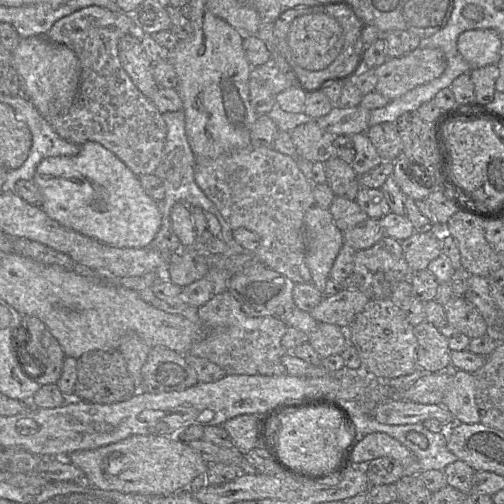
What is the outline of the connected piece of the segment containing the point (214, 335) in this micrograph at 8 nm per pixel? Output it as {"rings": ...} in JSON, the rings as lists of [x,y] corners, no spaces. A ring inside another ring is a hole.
{"rings":[[[229,291],[214,296],[195,309],[195,317],[204,326],[206,333],[188,354],[217,364],[227,375],[278,376],[286,373],[281,358],[287,353],[282,346],[287,325],[280,319],[247,315]]]}

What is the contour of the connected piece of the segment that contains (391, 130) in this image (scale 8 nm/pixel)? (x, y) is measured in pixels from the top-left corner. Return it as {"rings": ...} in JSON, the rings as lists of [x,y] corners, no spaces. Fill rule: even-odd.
{"rings":[[[383,122],[365,132],[383,161],[395,161],[402,156],[403,144],[395,122]]]}

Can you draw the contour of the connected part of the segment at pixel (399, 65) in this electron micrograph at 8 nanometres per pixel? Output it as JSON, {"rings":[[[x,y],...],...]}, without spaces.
{"rings":[[[416,48],[410,53],[388,58],[382,65],[375,67],[377,84],[375,91],[389,100],[395,99],[420,85],[440,77],[446,68],[446,59],[438,48]]]}

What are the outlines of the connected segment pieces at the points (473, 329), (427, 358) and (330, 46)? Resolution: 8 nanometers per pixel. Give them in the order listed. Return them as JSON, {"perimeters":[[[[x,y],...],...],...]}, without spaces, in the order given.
{"perimeters":[[[[452,297],[444,305],[448,325],[470,339],[487,333],[487,325],[477,308],[465,298]]],[[[427,321],[414,326],[417,338],[416,364],[427,372],[452,370],[451,350],[440,330]]],[[[325,13],[295,18],[287,35],[294,61],[303,69],[319,71],[328,67],[343,47],[343,32],[338,22]]]]}

